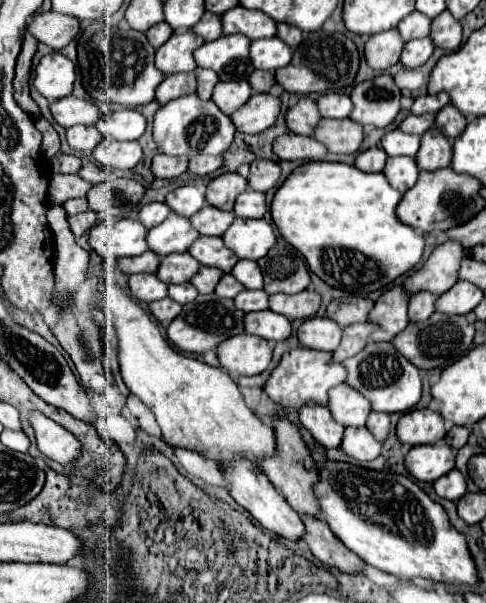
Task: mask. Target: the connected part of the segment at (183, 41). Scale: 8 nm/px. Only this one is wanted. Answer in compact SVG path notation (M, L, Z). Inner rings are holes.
M186 31L182 35L174 33L162 47L156 49L156 67L164 75L194 71L196 69L196 61L192 57L192 53L202 43L204 43L204 39L194 35L192 31Z

